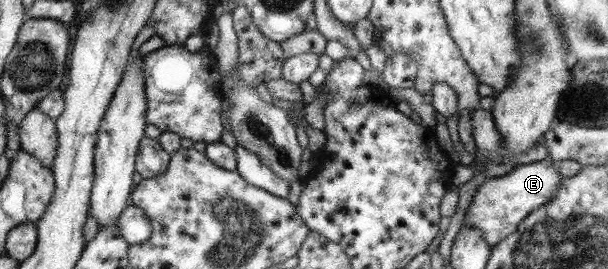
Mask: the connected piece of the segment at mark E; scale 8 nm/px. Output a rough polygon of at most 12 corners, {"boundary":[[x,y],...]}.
{"boundary":[[549,157],[487,178],[463,224],[489,246],[548,203],[563,180]]}

